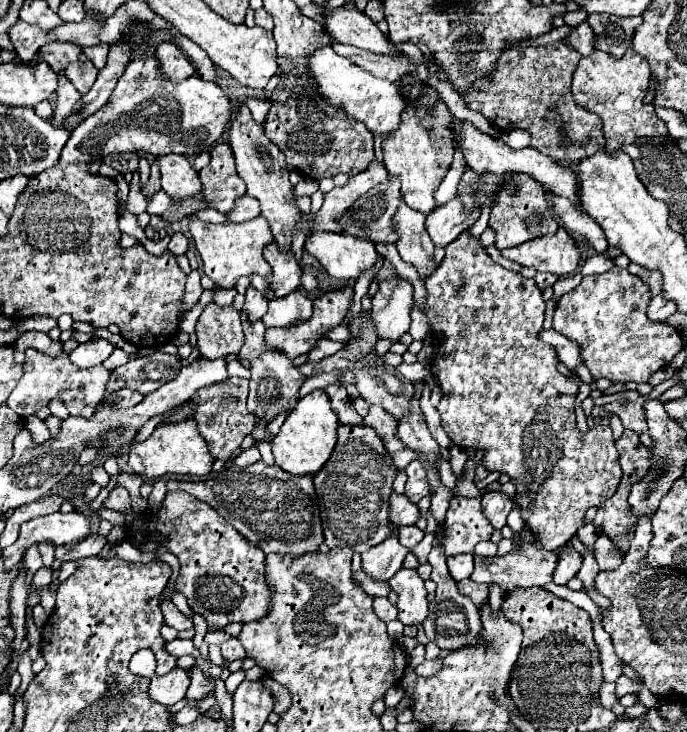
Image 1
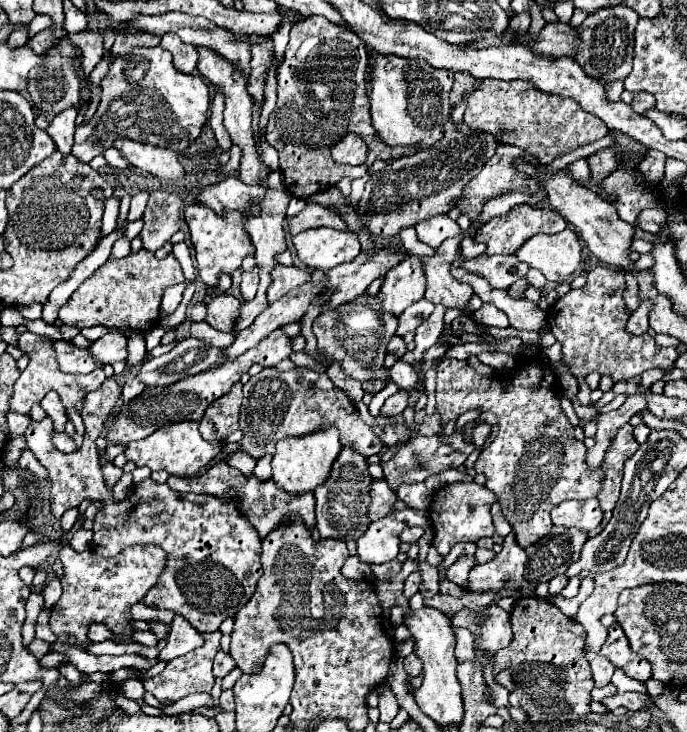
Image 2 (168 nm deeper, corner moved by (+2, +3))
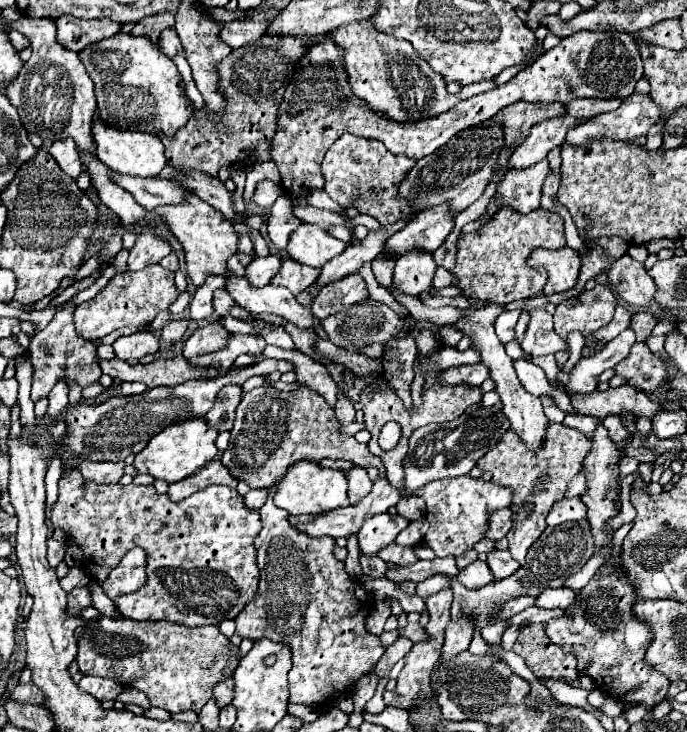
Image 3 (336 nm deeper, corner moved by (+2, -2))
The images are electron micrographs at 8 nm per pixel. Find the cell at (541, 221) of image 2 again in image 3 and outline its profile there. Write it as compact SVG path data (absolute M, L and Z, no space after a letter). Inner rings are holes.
M510 206L502 208L486 226L472 234L460 234L456 240L456 264L450 270L456 276L456 284L464 296L482 302L508 304L538 296L548 280L542 268L530 268L526 264L534 248L564 248L564 220L560 214L538 208L530 214L520 214Z

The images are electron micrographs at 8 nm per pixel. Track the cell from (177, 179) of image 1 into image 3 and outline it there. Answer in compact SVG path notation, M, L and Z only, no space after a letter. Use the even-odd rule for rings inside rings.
M96 118L94 124L92 124L92 136L94 136L96 146L98 146L98 158L106 166L110 166L110 168L114 168L118 172L130 172L132 176L146 178L146 176L158 176L162 172L162 168L166 166L164 146L162 146L160 138L150 134L150 132L110 128L100 118Z

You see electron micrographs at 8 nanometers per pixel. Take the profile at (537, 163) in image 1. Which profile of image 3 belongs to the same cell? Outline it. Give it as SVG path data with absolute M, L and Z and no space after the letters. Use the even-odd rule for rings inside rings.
M624 254L614 262L614 266L608 270L608 280L624 302L638 308L648 308L656 316L668 312L658 308L658 304L654 304L652 298L656 292L656 284L646 274L644 264L632 260L628 254Z

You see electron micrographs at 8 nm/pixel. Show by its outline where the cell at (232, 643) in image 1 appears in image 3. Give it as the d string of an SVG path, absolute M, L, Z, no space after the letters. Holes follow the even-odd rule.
M228 678L228 680L218 682L216 688L214 688L214 696L212 698L214 698L214 702L216 702L216 706L220 710L226 708L226 706L230 706L232 698L234 698L234 680Z

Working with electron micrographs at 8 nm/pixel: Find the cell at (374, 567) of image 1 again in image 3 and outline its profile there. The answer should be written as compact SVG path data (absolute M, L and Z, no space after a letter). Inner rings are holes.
M388 512L374 514L364 520L364 526L358 532L358 544L360 550L366 556L378 554L380 548L394 542L398 532L402 532L408 526L408 520L402 516L392 516Z

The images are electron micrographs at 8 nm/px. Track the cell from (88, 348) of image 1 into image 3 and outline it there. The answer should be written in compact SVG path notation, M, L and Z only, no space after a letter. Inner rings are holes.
M136 332L132 336L118 338L112 346L120 360L138 360L142 356L156 354L160 350L160 340L152 332Z

